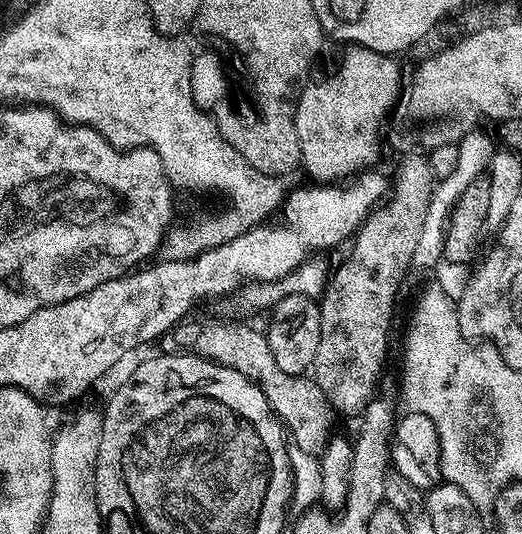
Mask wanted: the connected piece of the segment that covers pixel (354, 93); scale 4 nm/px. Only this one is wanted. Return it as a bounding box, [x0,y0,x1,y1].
[294,47,404,183]

